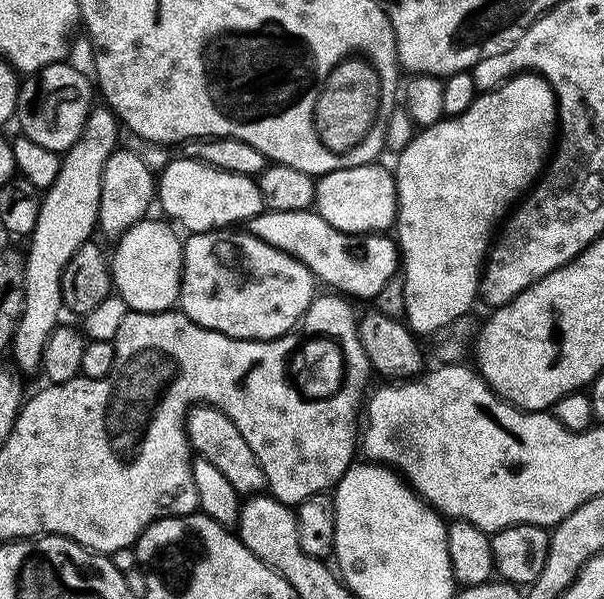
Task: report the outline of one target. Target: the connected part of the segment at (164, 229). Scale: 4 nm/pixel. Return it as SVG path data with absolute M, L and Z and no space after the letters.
M143 219L126 230L121 237L117 238L118 245L112 249L112 285L117 296L124 299L127 310L135 313L164 313L173 310L178 305L178 292L182 282L182 243L183 238L177 237L165 220L150 221Z

